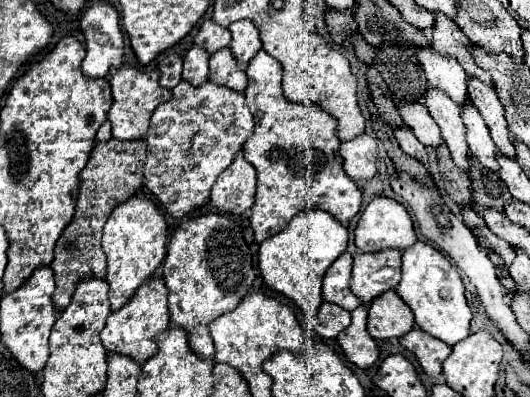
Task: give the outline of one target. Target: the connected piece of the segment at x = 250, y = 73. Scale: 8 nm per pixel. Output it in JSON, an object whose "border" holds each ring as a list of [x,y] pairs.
{"border":[[[263,49],[257,51],[257,55],[249,61],[245,73],[249,85],[243,95],[247,99],[249,111],[255,117],[255,131],[245,143],[247,161],[251,161],[257,169],[257,195],[251,207],[251,227],[255,231],[255,239],[261,243],[267,237],[283,231],[291,217],[305,209],[323,209],[339,221],[349,221],[361,207],[361,189],[357,183],[349,179],[341,165],[343,157],[339,155],[341,141],[337,137],[337,119],[333,119],[327,111],[323,111],[317,105],[289,101],[281,89],[281,65]]]}

